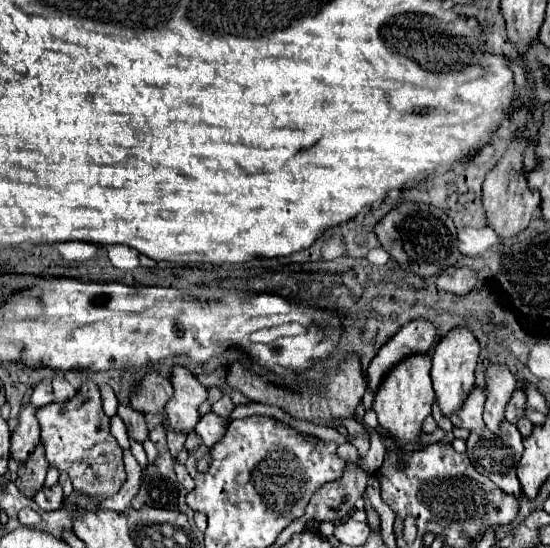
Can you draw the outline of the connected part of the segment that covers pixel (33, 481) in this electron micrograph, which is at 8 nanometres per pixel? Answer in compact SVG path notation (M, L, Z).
M38 443L36 451L32 451L28 461L18 467L18 479L16 479L18 489L26 497L32 497L32 493L36 489L40 489L40 485L44 483L46 469L48 469L48 461L46 461L46 455L44 455L44 447L42 447L42 443Z

